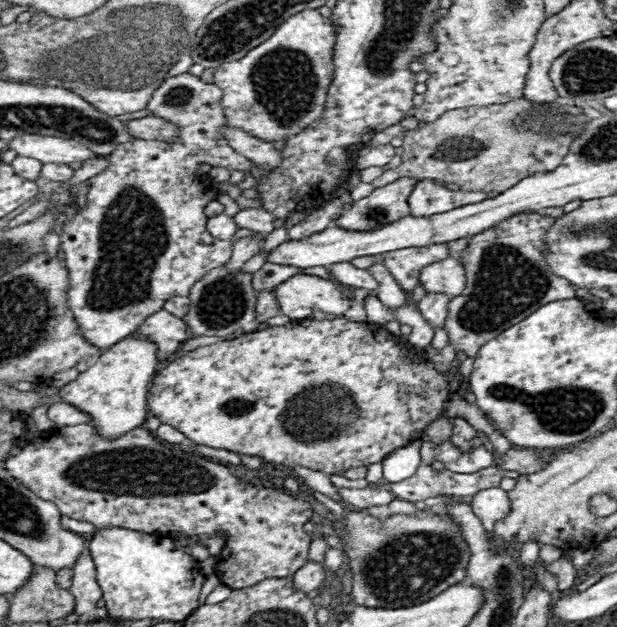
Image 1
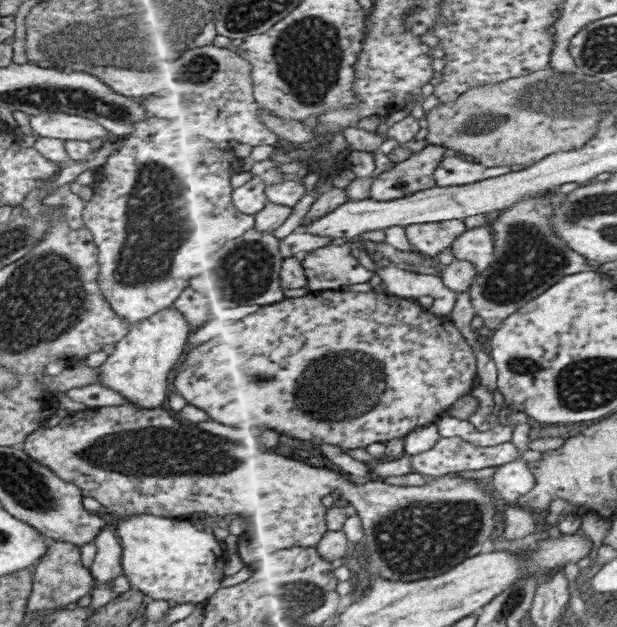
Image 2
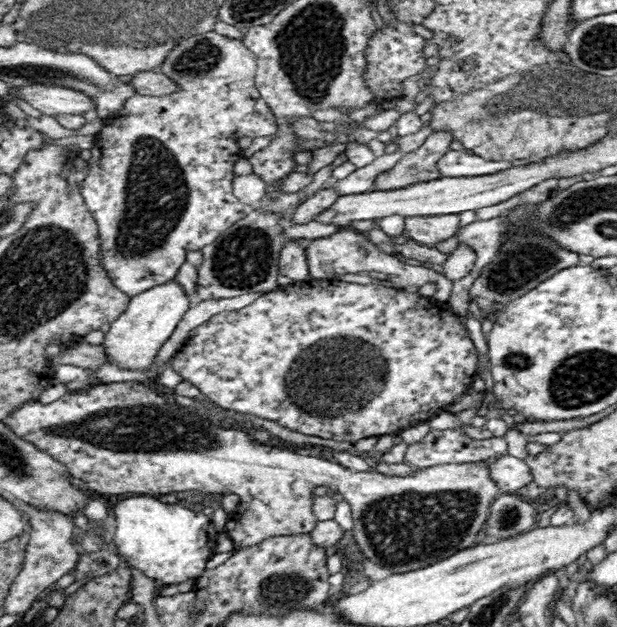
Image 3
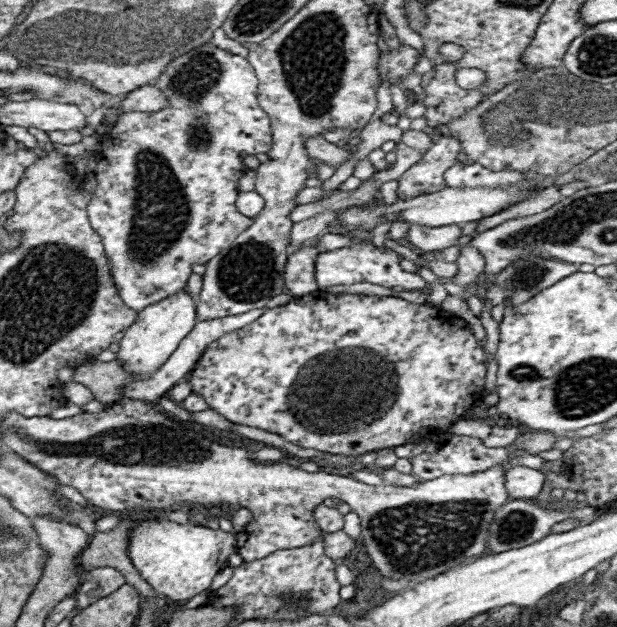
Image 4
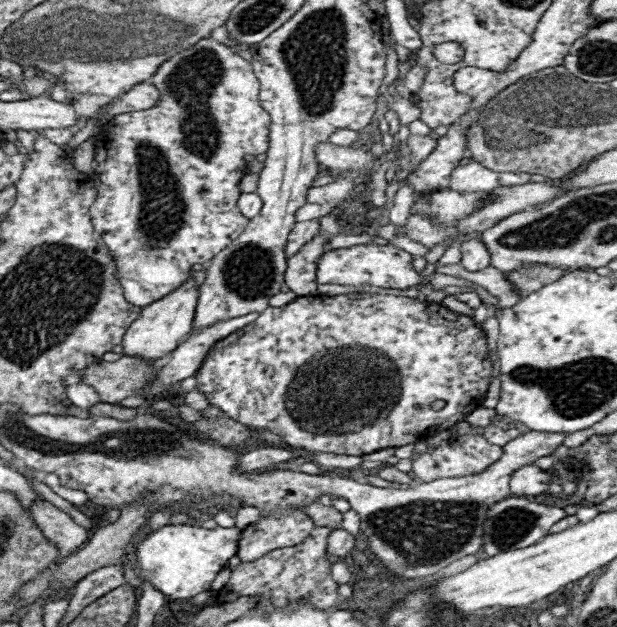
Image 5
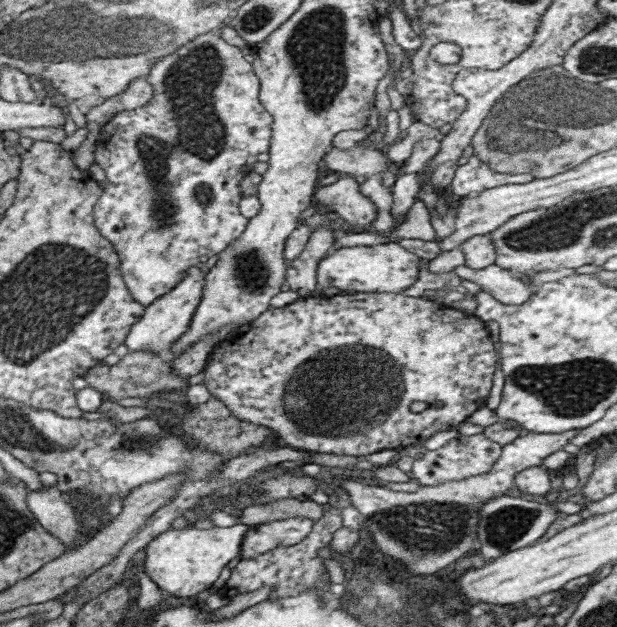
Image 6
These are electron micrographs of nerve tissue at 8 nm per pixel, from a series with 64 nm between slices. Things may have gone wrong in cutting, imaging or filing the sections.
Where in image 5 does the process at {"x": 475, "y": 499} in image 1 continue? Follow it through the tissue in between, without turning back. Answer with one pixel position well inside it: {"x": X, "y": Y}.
{"x": 531, "y": 480}

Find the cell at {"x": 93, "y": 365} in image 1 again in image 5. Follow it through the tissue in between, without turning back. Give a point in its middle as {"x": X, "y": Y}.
{"x": 162, "y": 326}

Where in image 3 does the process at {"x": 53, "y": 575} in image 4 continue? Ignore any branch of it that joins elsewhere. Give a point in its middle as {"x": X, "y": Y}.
{"x": 51, "y": 553}

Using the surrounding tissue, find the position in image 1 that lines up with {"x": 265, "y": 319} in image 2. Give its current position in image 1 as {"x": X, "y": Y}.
{"x": 244, "y": 347}

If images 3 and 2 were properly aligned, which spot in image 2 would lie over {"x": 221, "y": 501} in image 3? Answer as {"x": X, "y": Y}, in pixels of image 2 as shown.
{"x": 231, "y": 522}

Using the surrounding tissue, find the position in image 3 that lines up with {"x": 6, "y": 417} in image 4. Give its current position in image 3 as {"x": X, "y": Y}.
{"x": 0, "y": 397}

